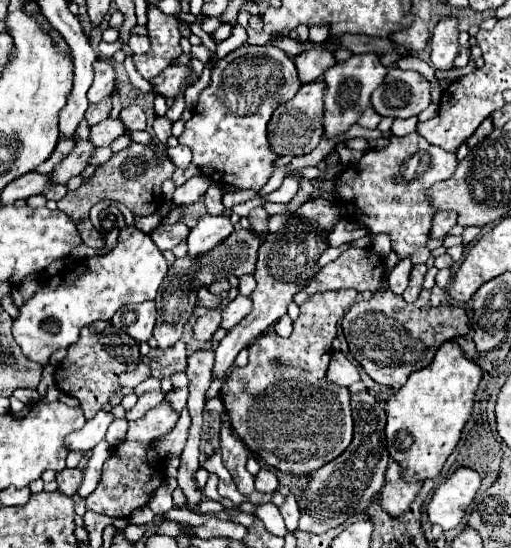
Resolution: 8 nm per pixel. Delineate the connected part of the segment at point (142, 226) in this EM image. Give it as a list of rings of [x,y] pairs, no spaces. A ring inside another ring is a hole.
[[[159,212],[143,217],[134,215],[134,220],[137,229],[147,234],[149,234],[159,223],[161,223]]]

